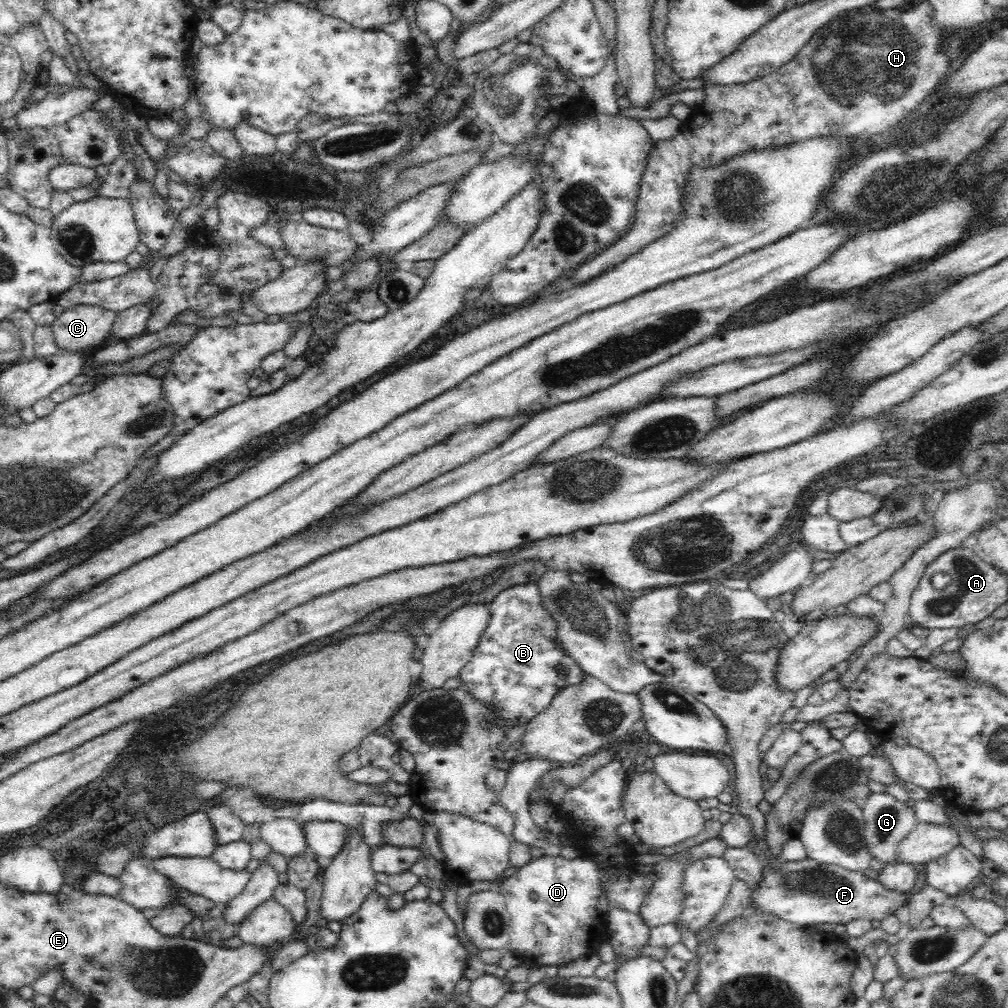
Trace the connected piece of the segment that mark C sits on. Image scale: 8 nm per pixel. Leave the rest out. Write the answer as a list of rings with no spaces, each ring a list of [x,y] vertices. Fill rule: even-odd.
[[[78,304],[65,308],[51,325],[56,345],[61,350],[88,350],[110,335],[119,314],[96,305]]]

